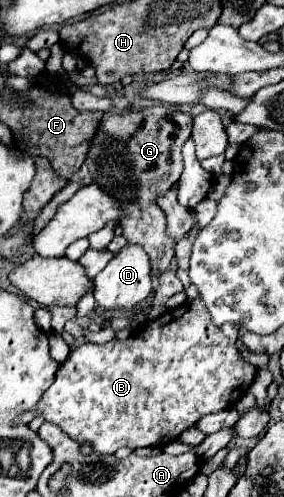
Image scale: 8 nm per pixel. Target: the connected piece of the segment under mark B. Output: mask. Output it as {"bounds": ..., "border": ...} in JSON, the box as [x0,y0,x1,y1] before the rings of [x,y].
{"bounds":[16,299,256,455],"border":[[[194,299],[194,301],[186,301],[184,305],[176,307],[176,309],[170,309],[166,311],[162,317],[154,319],[154,321],[148,321],[146,325],[142,325],[140,331],[136,331],[132,337],[124,339],[124,341],[108,341],[104,345],[96,345],[96,343],[84,343],[76,349],[70,351],[68,359],[64,363],[60,363],[60,369],[56,373],[56,381],[50,385],[50,389],[46,389],[40,405],[36,405],[34,411],[28,411],[24,415],[20,415],[16,419],[16,423],[30,423],[34,419],[34,415],[42,413],[46,421],[58,425],[62,431],[66,431],[72,439],[84,443],[84,441],[90,441],[96,449],[96,453],[100,455],[114,455],[120,447],[130,447],[130,449],[136,449],[136,447],[154,447],[154,445],[160,445],[164,447],[166,443],[174,441],[184,429],[188,427],[194,427],[204,415],[210,415],[210,413],[218,413],[218,411],[224,411],[224,409],[232,409],[234,407],[234,401],[238,401],[246,389],[250,387],[250,383],[254,381],[256,377],[256,367],[252,367],[250,363],[242,361],[240,353],[238,353],[238,347],[236,347],[236,341],[238,341],[238,327],[234,325],[222,325],[222,327],[216,327],[212,325],[210,321],[210,313],[208,309],[204,307],[204,303],[200,299]]]}

